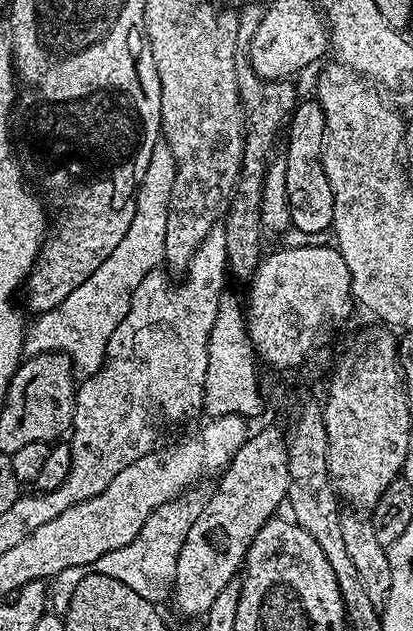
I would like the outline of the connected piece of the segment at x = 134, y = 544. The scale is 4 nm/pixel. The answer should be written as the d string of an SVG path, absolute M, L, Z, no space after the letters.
M209 477L194 484L188 492L177 496L171 502L165 502L147 517L142 529L127 546L105 553L103 557L90 564L90 572L122 581L141 596L150 598L157 585L172 578L179 550L187 539L188 530L191 529L196 518L203 513L204 506L211 501L212 497L215 497L217 488L217 479Z

